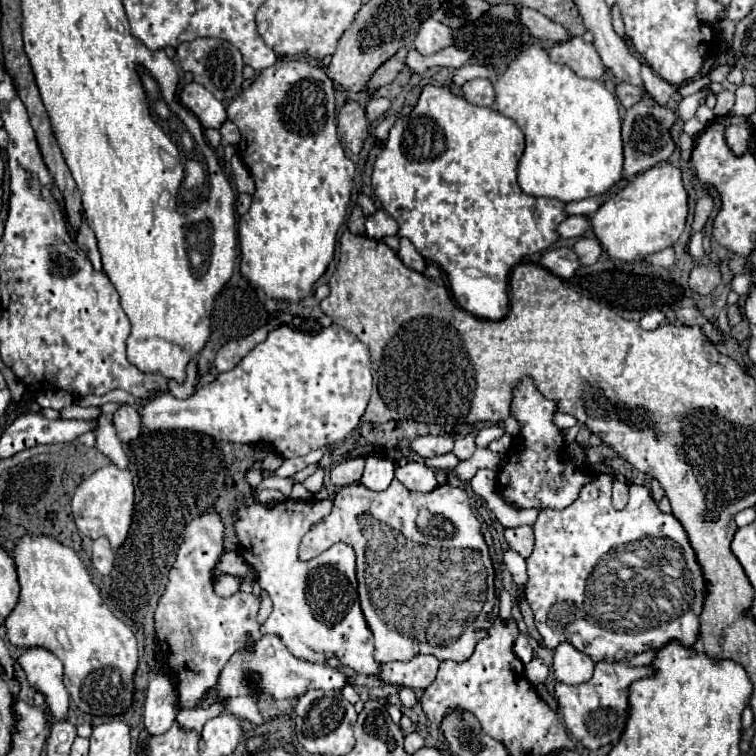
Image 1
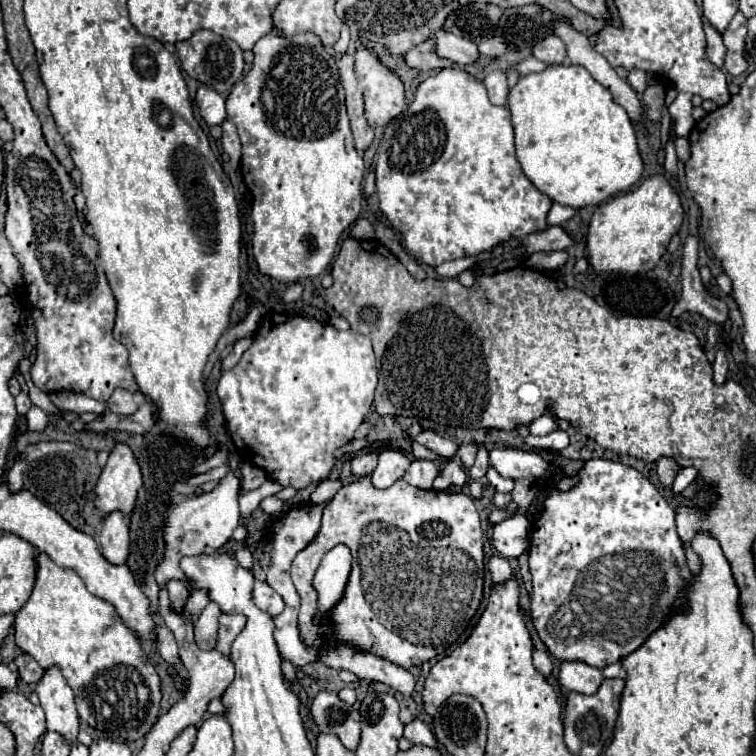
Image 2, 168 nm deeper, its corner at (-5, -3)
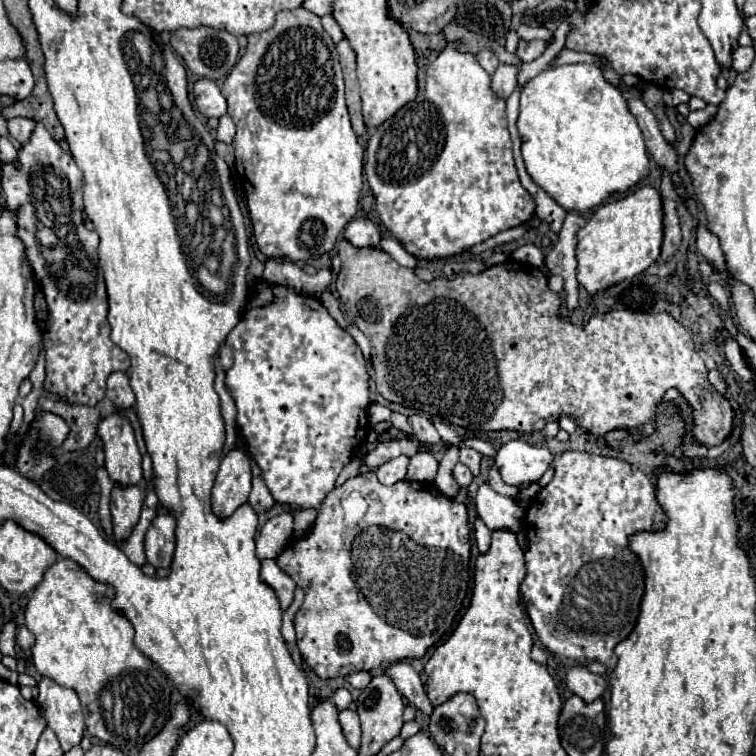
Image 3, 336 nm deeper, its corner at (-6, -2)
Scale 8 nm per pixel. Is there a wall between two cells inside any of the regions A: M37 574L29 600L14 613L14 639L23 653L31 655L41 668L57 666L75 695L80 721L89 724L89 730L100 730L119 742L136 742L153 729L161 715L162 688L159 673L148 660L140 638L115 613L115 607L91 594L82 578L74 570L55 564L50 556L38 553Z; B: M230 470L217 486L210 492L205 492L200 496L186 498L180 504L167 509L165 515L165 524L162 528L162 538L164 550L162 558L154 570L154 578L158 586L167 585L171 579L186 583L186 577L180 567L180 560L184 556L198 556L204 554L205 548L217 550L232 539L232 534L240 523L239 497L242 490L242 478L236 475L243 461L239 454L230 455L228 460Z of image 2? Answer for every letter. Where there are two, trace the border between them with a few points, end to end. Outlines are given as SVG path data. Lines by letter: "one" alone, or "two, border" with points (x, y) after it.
A: one
B: one

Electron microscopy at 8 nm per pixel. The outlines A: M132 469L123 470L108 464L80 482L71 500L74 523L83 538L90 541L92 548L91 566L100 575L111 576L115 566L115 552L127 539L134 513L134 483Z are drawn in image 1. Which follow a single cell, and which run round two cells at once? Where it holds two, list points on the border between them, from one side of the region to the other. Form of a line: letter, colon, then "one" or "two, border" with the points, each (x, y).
A: two, border (91, 543), (99, 536), (103, 536), (115, 551)

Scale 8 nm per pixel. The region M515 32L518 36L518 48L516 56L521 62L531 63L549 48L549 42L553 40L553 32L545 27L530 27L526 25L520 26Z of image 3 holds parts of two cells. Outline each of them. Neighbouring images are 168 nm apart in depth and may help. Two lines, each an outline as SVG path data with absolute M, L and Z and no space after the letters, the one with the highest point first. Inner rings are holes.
M522 25L515 32L517 33L519 41L545 40L551 42L553 40L553 32L549 32L549 29L541 26L530 27Z
M530 40L530 41L519 41L516 56L520 58L521 62L531 63L549 48L549 41L545 40Z

